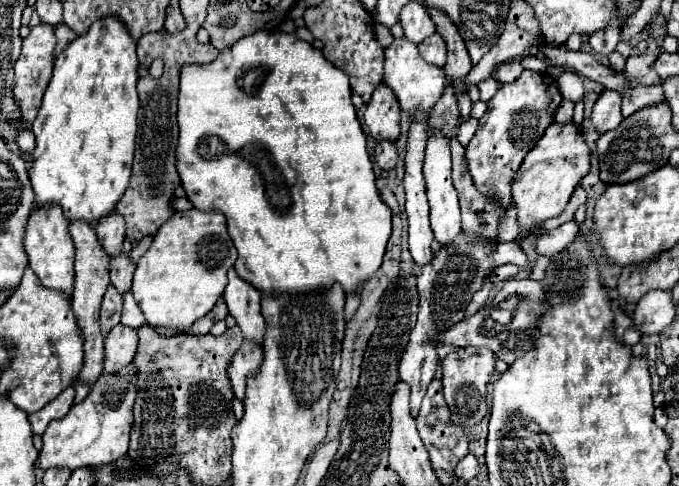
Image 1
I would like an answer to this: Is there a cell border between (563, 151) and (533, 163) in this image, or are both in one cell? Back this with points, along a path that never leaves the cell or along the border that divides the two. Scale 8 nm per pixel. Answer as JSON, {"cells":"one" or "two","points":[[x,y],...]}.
{"cells":"one","points":[[532,160]]}

